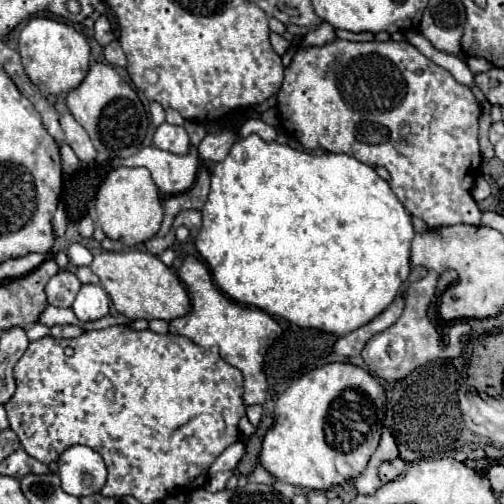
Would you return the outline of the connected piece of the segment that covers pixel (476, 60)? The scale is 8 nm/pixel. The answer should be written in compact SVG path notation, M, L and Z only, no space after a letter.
M469 57L467 65L469 65L469 69L471 69L471 73L473 73L473 75L483 73L483 71L489 71L489 69L493 67L489 61L485 61L485 59L481 59L481 57Z

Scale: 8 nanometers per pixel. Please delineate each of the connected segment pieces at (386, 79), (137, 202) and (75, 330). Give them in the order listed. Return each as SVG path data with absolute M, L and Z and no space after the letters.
M335 39L333 43L325 43L323 47L299 49L293 55L291 65L285 67L285 79L283 79L283 85L277 93L277 107L279 107L283 127L287 131L291 131L305 149L309 149L309 151L323 149L323 151L331 151L331 153L345 153L345 155L351 155L351 157L355 157L361 163L367 163L371 167L383 165L391 173L391 189L399 197L403 207L411 215L423 219L431 229L445 227L445 225L457 225L457 223L479 225L481 211L479 211L475 199L471 197L471 187L473 187L473 181L475 181L475 177L479 173L479 165L481 165L481 153L479 153L479 141L477 141L477 121L481 115L481 105L467 85L457 83L447 69L435 65L431 59L421 55L419 49L415 49L411 43L397 43L397 41L357 43L357 41Z
M117 167L111 169L97 191L97 217L99 225L109 239L137 247L155 237L163 221L163 205L157 185L145 167Z
M55 325L55 327L51 327L51 335L53 337L79 337L83 333L83 329L81 327L77 327L77 325Z

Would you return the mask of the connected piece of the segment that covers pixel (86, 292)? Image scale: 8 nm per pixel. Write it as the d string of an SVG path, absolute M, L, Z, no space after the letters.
M83 285L71 309L79 321L101 319L109 313L109 295L101 285Z

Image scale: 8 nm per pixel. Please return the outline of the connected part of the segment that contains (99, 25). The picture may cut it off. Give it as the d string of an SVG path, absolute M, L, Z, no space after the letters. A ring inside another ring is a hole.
M101 15L101 17L95 21L95 41L105 47L105 45L111 43L113 39L115 39L115 35L113 35L113 31L111 31L109 19L107 19L105 15Z

